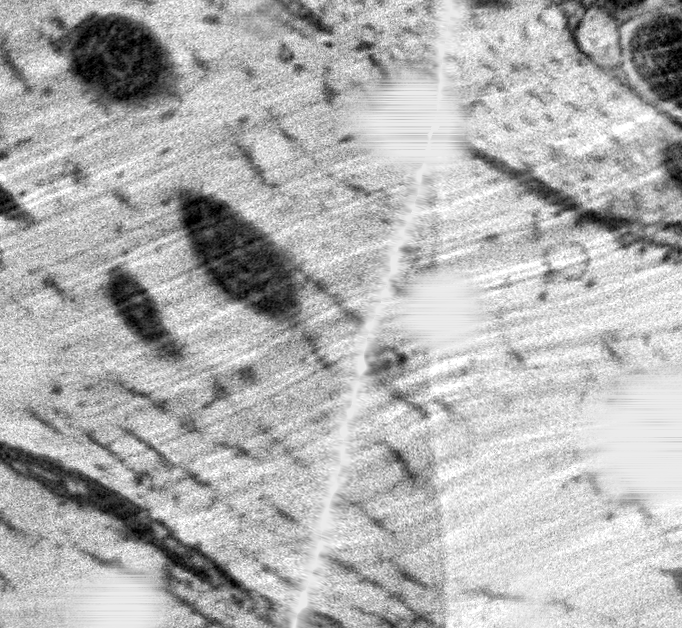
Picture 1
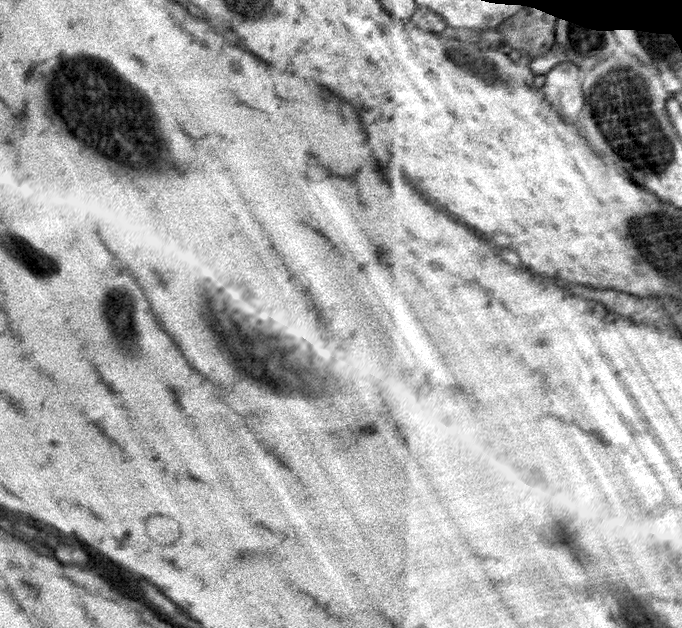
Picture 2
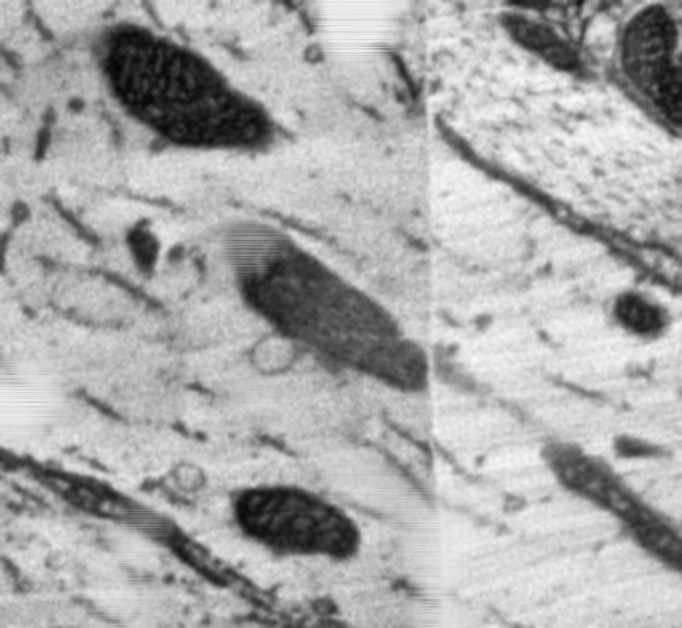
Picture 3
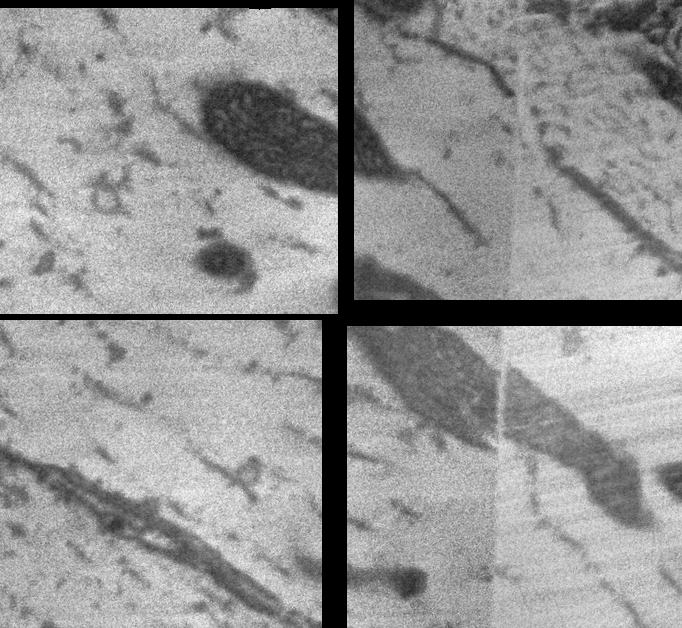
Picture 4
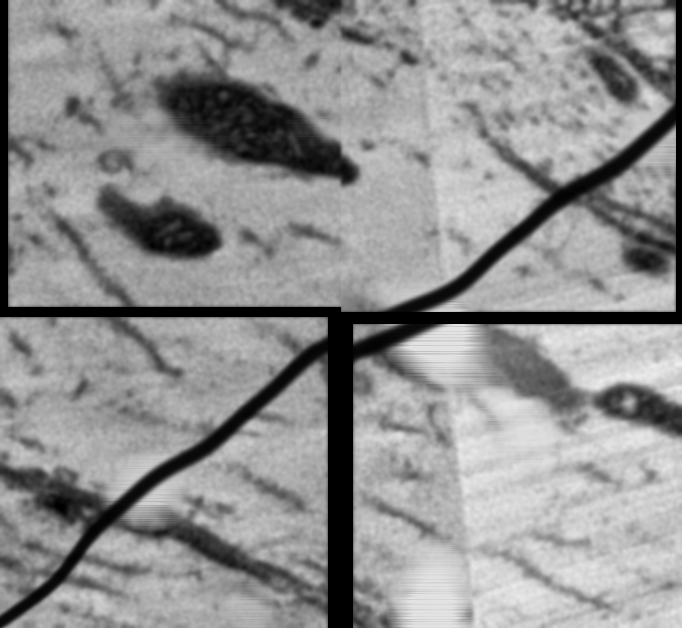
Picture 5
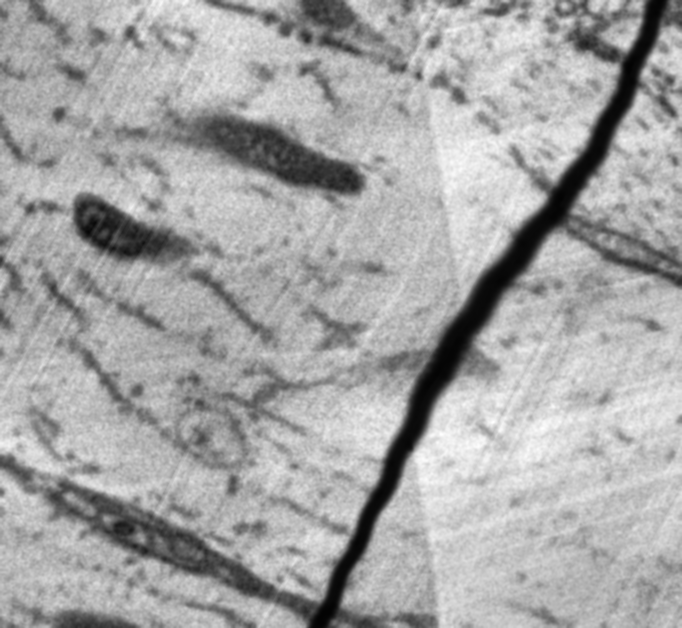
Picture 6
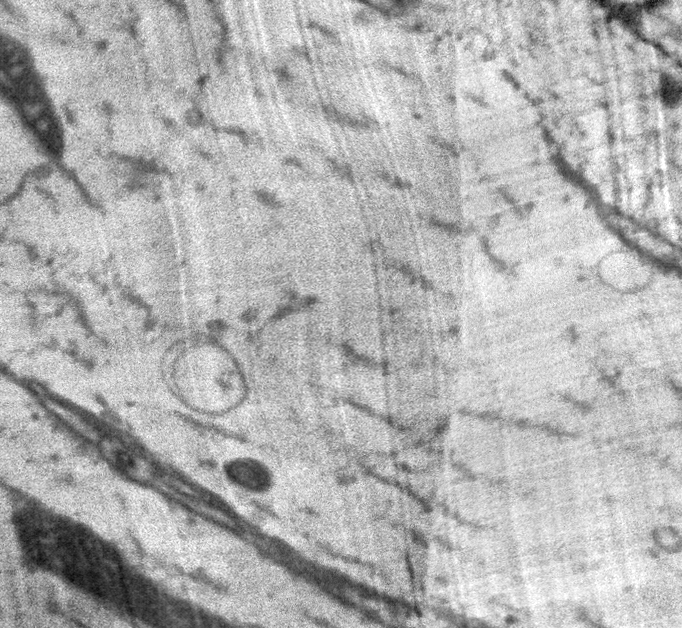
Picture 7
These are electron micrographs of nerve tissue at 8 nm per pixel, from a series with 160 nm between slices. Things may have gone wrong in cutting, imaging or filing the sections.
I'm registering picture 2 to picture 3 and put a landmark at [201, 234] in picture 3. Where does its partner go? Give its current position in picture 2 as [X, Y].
[189, 292]

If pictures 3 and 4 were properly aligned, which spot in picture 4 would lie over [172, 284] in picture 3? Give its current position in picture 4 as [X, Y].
[239, 308]

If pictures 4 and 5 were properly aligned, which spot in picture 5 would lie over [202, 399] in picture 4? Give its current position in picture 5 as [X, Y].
[170, 392]

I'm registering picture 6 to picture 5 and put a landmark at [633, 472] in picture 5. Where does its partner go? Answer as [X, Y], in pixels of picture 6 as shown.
[600, 470]

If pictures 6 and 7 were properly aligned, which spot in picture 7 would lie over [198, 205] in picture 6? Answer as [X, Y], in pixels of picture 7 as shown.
[216, 136]

